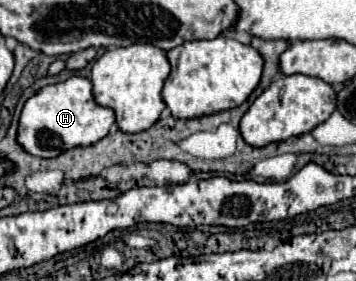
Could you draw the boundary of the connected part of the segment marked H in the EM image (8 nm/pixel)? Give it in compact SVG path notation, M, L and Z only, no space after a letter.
M70 77L56 85L46 85L26 99L18 119L18 145L36 157L50 159L72 147L86 147L106 137L116 123L114 111L100 107L92 97L92 83L86 77Z

